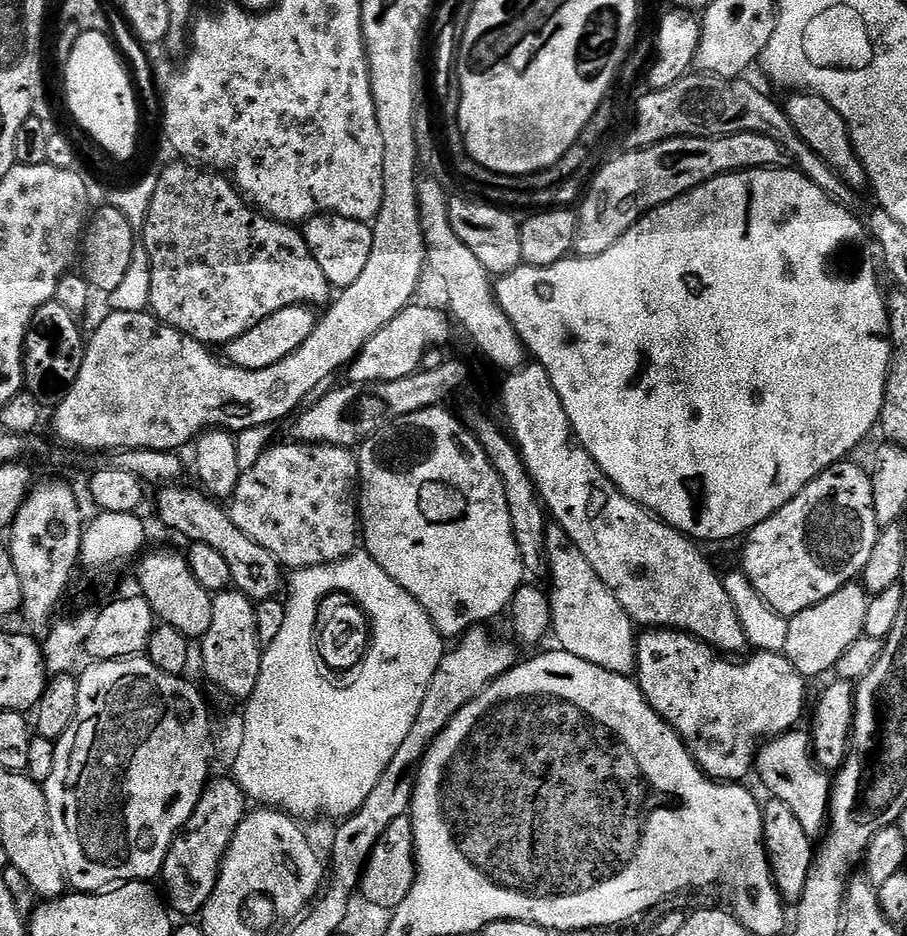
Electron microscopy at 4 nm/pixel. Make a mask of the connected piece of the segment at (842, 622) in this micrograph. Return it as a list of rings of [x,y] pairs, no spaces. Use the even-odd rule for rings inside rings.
[[[853,582],[842,586],[838,594],[822,598],[818,606],[810,606],[810,610],[802,610],[802,614],[791,617],[783,655],[788,657],[794,670],[798,670],[805,678],[820,676],[823,672],[831,673],[838,658],[842,658],[842,654],[846,654],[846,650],[850,650],[850,646],[854,646],[854,642],[858,642],[858,638],[864,635],[869,599],[863,583]]]

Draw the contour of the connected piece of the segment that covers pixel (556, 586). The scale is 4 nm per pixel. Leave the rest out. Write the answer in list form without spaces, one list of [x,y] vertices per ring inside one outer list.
[[[549,523],[546,530],[546,554],[548,555],[548,575],[547,579],[552,580],[550,587],[550,599],[552,602],[552,627],[551,635],[556,635],[556,640],[563,651],[574,654],[574,658],[582,658],[594,666],[598,666],[607,672],[613,672],[619,676],[631,677],[636,671],[636,641],[638,639],[637,629],[634,627],[633,620],[628,617],[622,602],[614,598],[614,594],[598,578],[598,570],[586,562],[586,554],[574,546],[570,534],[562,530],[560,525]]]

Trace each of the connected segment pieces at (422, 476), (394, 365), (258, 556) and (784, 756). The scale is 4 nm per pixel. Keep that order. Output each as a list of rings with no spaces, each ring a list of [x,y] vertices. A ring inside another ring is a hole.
[[[437,406],[406,414],[359,445],[358,515],[368,555],[424,607],[441,636],[459,638],[500,611],[501,615],[525,583],[526,573],[510,526],[506,490],[490,466],[490,458],[467,427],[444,410]]]
[[[413,302],[404,308],[394,319],[386,322],[364,349],[357,354],[356,359],[348,365],[346,375],[356,386],[394,382],[398,378],[406,378],[417,371],[424,363],[424,356],[430,348],[447,345],[452,336],[453,321],[447,311],[439,312],[436,308],[427,308],[421,302]]]
[[[164,486],[159,489],[160,497],[156,500],[156,508],[160,511],[161,522],[166,527],[173,528],[178,535],[185,536],[185,541],[211,546],[230,566],[233,585],[253,602],[279,597],[286,576],[283,576],[285,573],[274,554],[270,554],[270,550],[265,550],[263,546],[258,546],[254,538],[246,538],[246,534],[242,534],[242,530],[238,530],[238,526],[234,526],[228,517],[228,509],[223,503],[217,502],[203,491],[195,492],[192,488],[180,487]]]
[[[800,731],[783,732],[780,736],[771,737],[755,753],[757,754],[756,772],[760,775],[761,782],[772,791],[769,793],[775,799],[786,802],[786,806],[790,806],[802,830],[806,830],[808,836],[820,838],[825,835],[830,815],[832,784],[829,773],[814,759],[814,749],[809,733]]]

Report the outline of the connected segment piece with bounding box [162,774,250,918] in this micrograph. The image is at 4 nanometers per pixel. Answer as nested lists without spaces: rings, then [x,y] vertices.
[[[225,774],[217,780],[216,777],[209,779],[208,787],[198,798],[198,806],[194,806],[194,814],[173,838],[164,859],[163,891],[173,913],[181,912],[188,916],[184,918],[192,918],[195,912],[196,915],[203,913],[210,894],[214,894],[220,868],[224,864],[224,855],[228,853],[230,842],[249,811],[250,801],[235,778]]]

